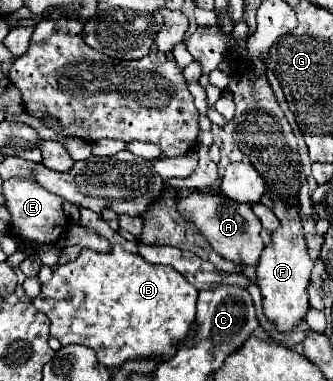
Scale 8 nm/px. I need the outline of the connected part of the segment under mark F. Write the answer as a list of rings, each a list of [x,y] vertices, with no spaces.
[[[242,79],[242,83],[230,83],[228,89],[234,95],[236,115],[234,123],[234,143],[238,149],[248,155],[250,163],[256,165],[256,171],[264,175],[268,195],[272,199],[272,211],[280,221],[280,227],[272,233],[272,243],[264,247],[260,263],[256,267],[256,283],[262,291],[264,315],[276,323],[278,331],[294,331],[308,311],[308,293],[310,271],[314,261],[306,251],[306,241],[302,233],[302,221],[298,215],[298,191],[300,191],[300,153],[298,141],[292,133],[292,127],[280,109],[270,83],[252,83]]]

